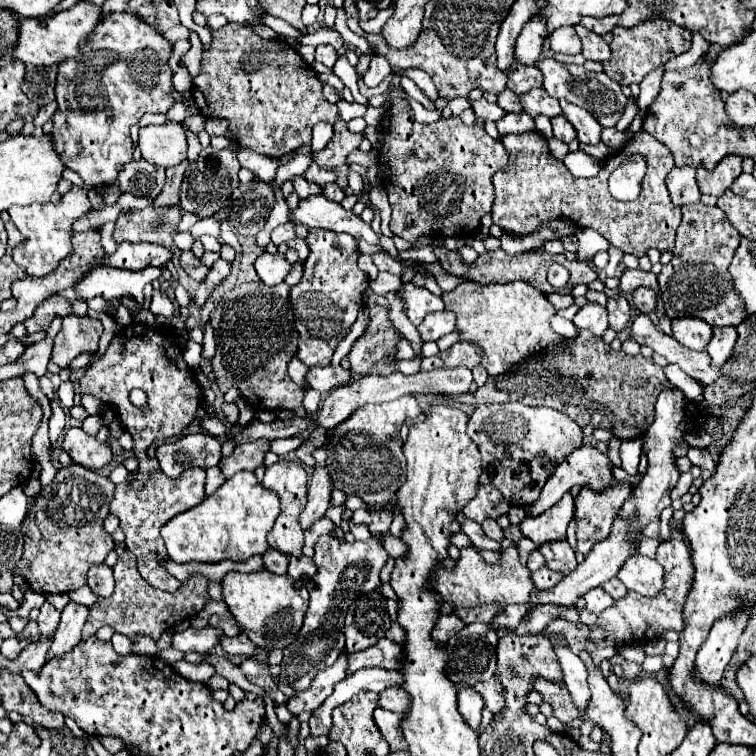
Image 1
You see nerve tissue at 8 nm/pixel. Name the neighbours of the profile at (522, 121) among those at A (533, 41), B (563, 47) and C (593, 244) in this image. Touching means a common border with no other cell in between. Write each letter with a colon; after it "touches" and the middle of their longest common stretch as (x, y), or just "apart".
A: apart
B: apart
C: apart

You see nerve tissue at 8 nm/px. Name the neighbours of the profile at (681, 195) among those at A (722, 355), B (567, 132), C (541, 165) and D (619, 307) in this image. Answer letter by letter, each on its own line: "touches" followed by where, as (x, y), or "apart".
A: apart
B: apart
C: touches (668, 191)
D: apart

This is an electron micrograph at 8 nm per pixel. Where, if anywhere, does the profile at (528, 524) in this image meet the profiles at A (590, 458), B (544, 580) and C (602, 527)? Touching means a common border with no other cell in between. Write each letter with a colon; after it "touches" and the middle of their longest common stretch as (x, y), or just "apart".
A: touches (552, 505)
B: apart
C: touches (574, 507)

